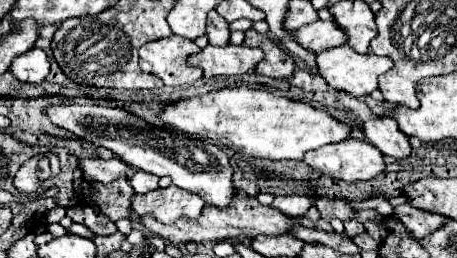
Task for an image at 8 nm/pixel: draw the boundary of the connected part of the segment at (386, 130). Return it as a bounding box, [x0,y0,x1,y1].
[337,93,411,159]

